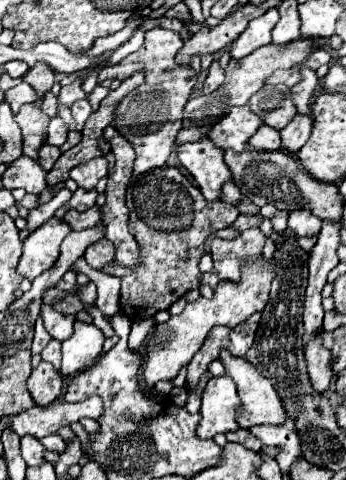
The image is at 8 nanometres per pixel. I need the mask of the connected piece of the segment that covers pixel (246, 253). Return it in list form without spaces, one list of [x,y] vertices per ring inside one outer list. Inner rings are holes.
[[[260,228],[244,230],[238,238],[232,238],[232,240],[214,236],[210,242],[214,268],[212,272],[202,274],[200,294],[204,298],[212,298],[214,288],[220,280],[240,282],[240,268],[244,260],[256,260],[256,256],[262,254],[264,242],[266,242],[266,236],[262,234]]]

